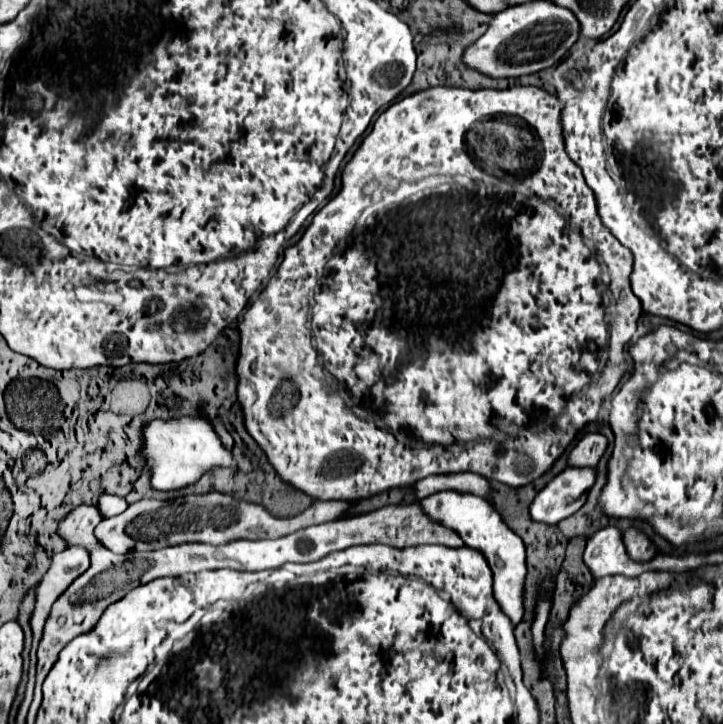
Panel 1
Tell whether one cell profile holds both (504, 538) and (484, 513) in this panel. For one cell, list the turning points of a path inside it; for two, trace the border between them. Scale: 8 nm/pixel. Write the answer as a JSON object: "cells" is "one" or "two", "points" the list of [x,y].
{"cells":"one","points":[[494,539]]}

